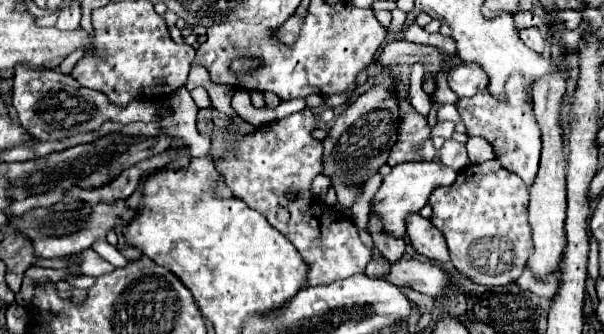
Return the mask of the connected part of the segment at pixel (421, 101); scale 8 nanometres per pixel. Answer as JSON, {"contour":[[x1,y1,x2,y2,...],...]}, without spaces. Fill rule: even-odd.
{"contour":[[414,64,414,66,412,66,412,76,410,76,410,104,412,104,414,110,418,110,420,114,428,116,432,104,430,104,428,94,422,90,422,74,424,74,422,64]]}

